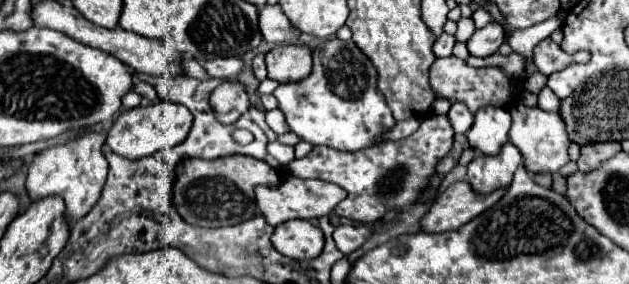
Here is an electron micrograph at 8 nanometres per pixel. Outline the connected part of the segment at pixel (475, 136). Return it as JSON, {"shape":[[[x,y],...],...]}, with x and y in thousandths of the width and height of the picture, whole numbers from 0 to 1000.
{"shape":[[[768,377],[755,398],[742,475],[742,511],[765,546],[790,546],[809,496],[812,398],[797,377]]]}

